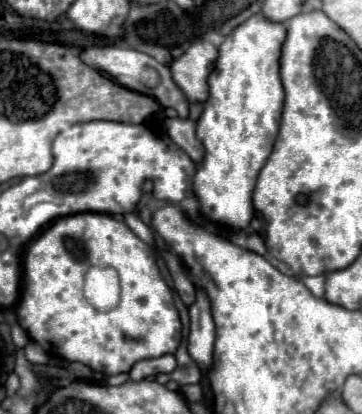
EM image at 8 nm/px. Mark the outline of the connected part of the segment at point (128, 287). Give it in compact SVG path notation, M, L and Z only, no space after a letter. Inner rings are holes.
M82 212L58 218L30 242L24 260L24 292L16 314L20 326L48 354L82 362L106 376L130 372L144 358L174 354L182 342L180 314L150 246L108 214ZM96 264L110 264L120 274L122 298L110 312L96 310L82 294L84 274Z

